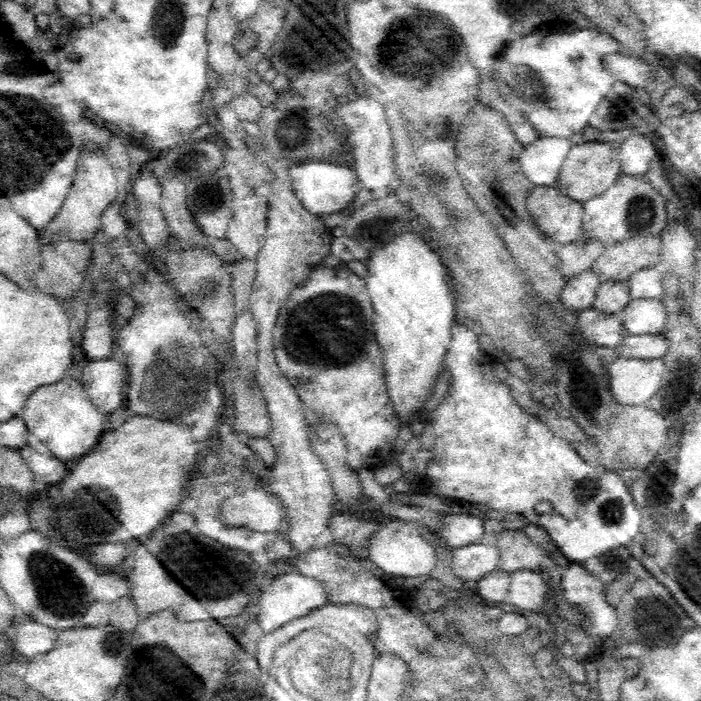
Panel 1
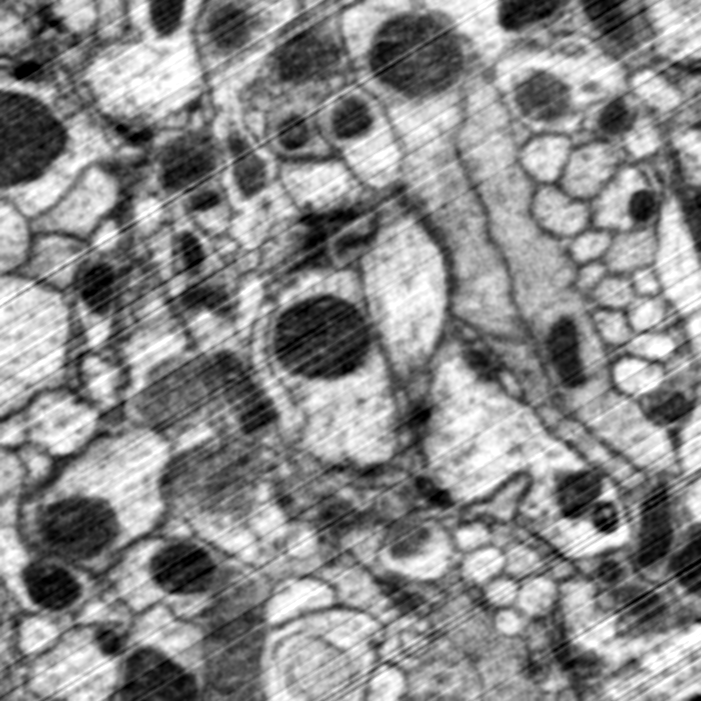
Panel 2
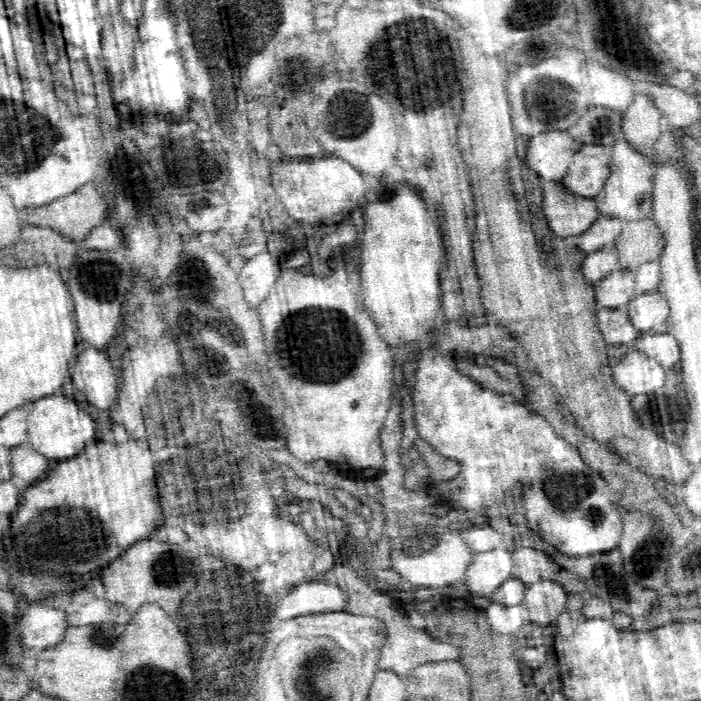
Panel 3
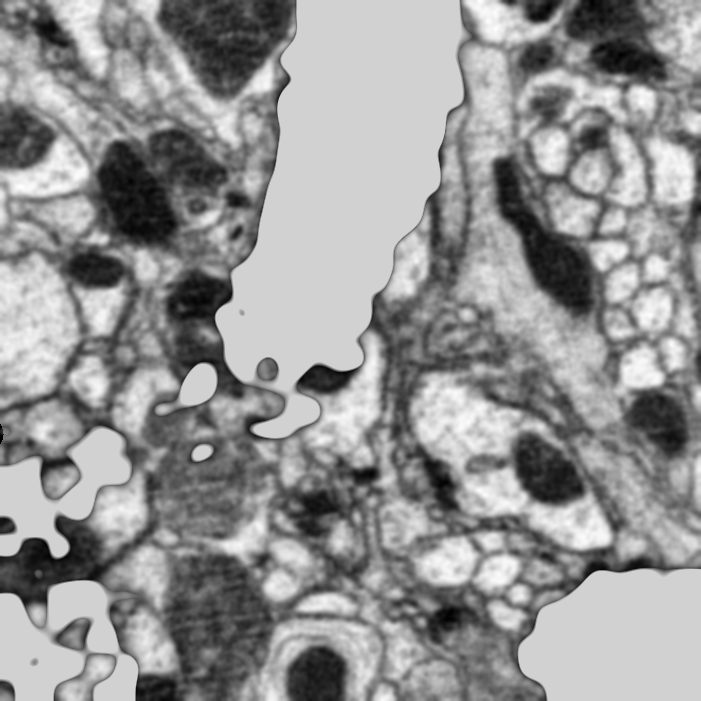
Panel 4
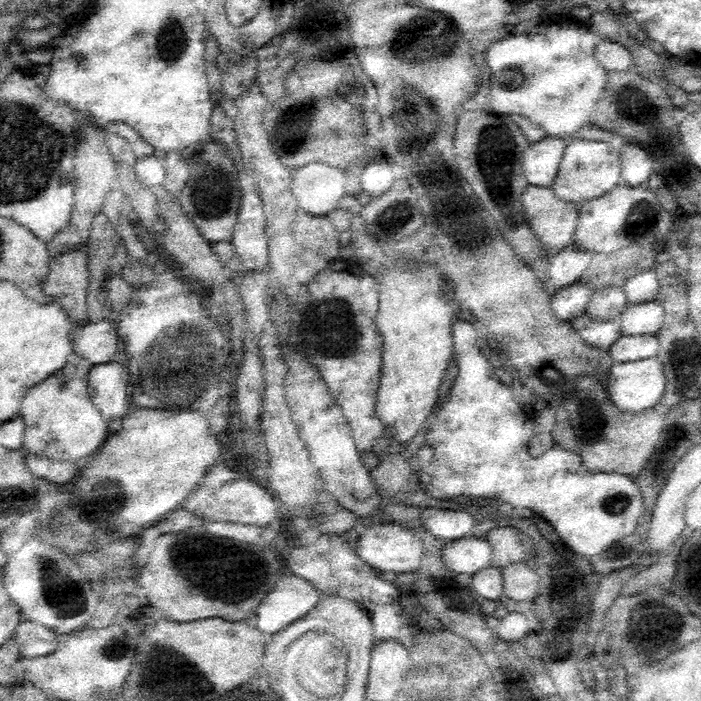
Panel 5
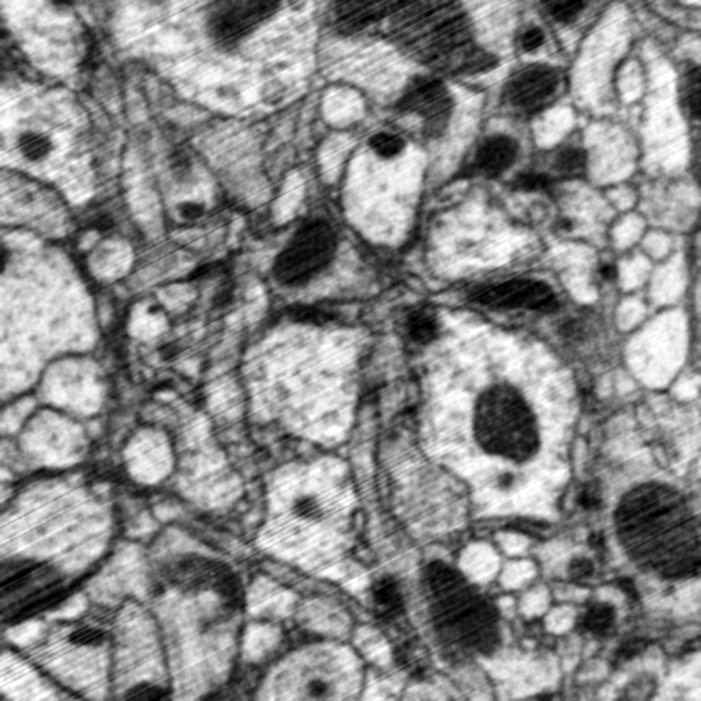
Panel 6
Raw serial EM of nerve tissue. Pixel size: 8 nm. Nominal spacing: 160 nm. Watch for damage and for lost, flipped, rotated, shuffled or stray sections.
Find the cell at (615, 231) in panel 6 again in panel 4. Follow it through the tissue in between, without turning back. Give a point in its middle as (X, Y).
(604, 254)

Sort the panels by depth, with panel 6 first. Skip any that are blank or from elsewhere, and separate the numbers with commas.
6, 4, 3, 2, 1, 5

